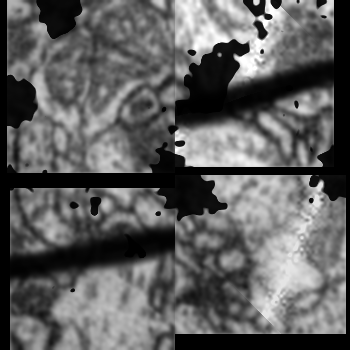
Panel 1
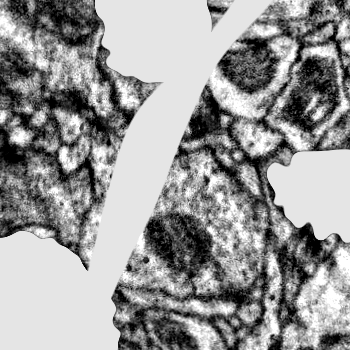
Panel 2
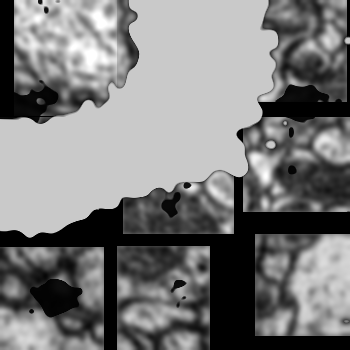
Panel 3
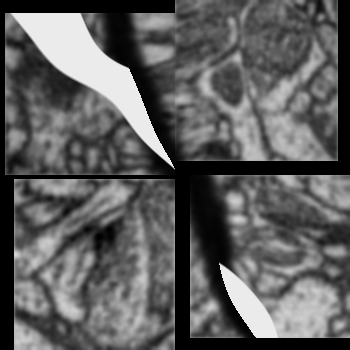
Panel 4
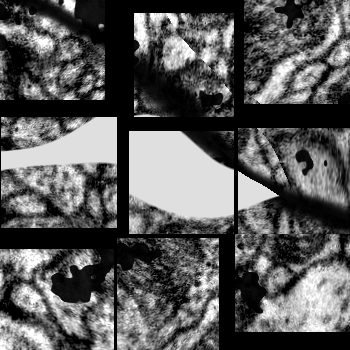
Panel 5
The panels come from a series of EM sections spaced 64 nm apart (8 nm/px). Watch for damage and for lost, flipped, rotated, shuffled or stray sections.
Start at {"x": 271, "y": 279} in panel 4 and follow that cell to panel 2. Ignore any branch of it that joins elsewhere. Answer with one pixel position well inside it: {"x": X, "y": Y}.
{"x": 250, "y": 312}

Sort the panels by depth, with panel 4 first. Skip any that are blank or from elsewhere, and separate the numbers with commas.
4, 5, 1, 3, 2

